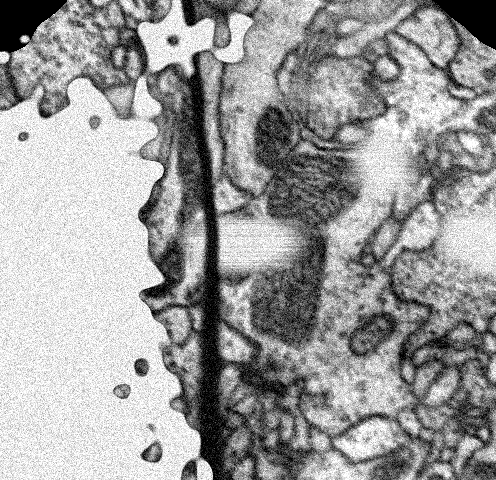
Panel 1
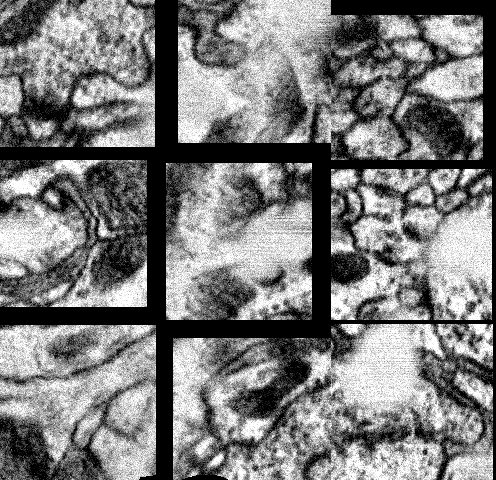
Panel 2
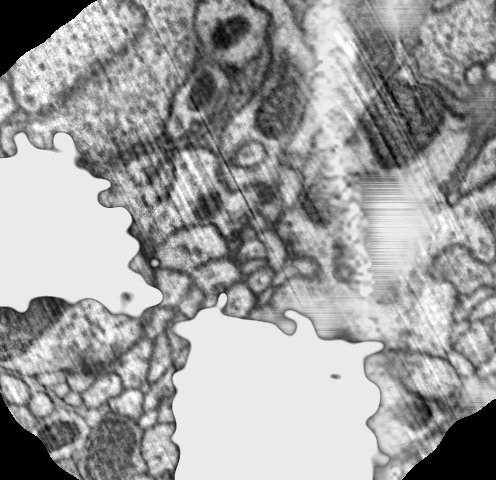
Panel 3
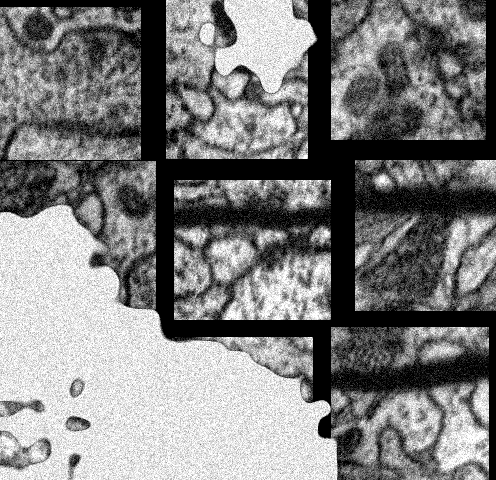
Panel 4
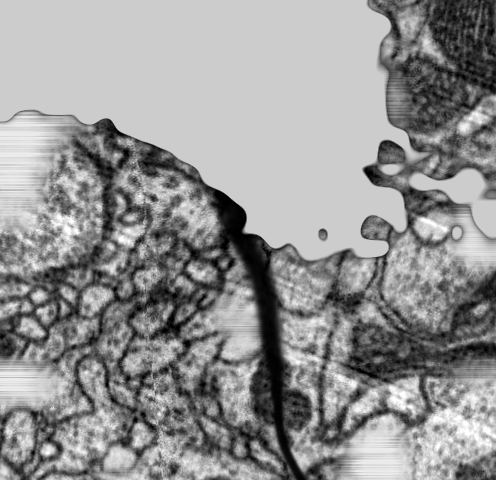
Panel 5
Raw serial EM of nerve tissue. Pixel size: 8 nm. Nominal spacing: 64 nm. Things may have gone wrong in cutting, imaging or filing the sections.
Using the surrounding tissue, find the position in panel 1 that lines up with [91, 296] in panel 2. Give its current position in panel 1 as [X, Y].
[261, 94]

